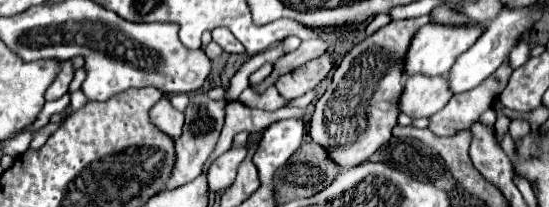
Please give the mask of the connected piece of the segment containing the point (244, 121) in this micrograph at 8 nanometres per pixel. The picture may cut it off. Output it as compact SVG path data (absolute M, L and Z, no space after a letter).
M232 101L226 106L226 116L224 125L216 145L216 149L210 153L208 161L204 163L204 173L206 169L212 165L212 162L220 157L220 153L224 153L226 149L232 147L233 138L240 131L246 133L256 133L262 129L268 129L272 123L280 121L280 119L297 118L302 119L304 109L295 107L283 107L278 111L262 111L262 109L252 109L242 105L240 101Z

